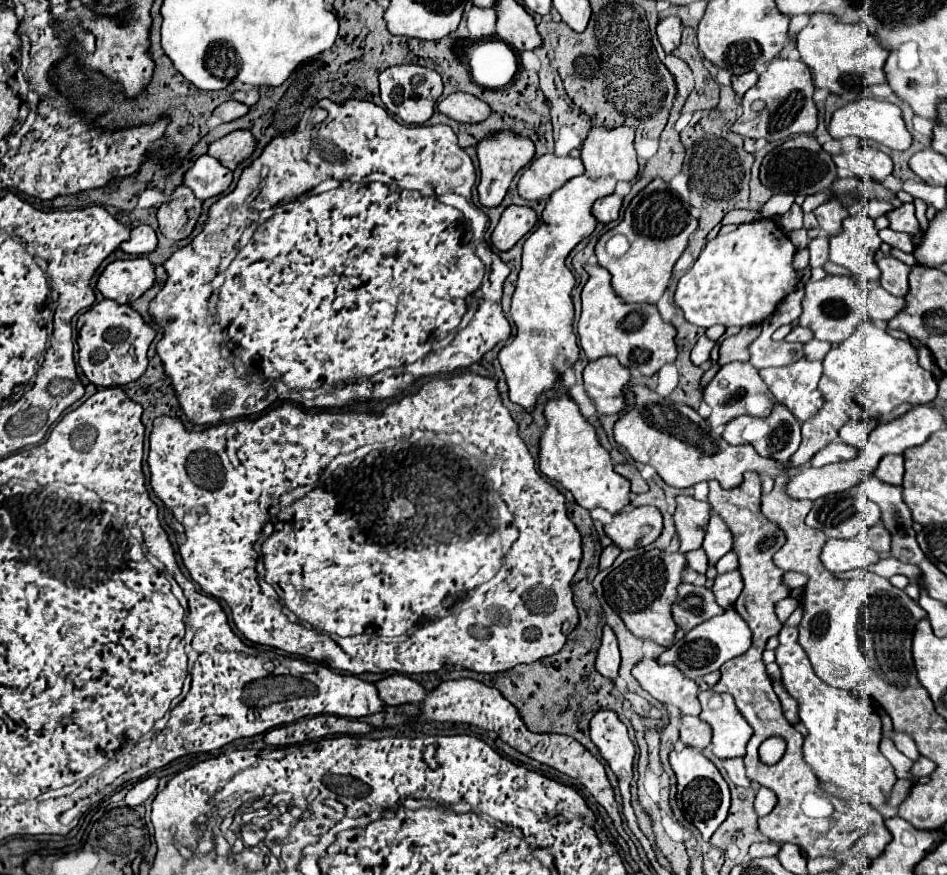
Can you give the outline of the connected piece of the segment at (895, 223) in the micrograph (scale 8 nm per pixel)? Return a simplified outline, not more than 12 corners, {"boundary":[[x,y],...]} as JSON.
{"boundary":[[904,203],[890,211],[890,229],[912,235],[914,247],[920,233],[914,205]]}

